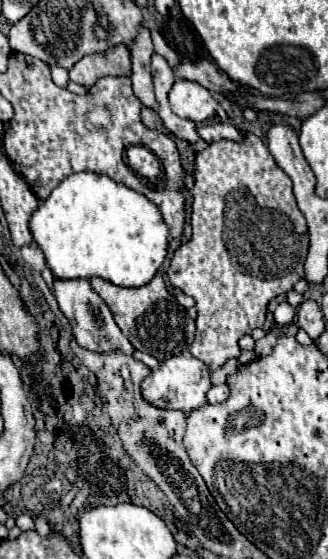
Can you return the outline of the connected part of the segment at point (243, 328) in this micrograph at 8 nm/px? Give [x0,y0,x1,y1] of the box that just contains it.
[167,133,309,371]

